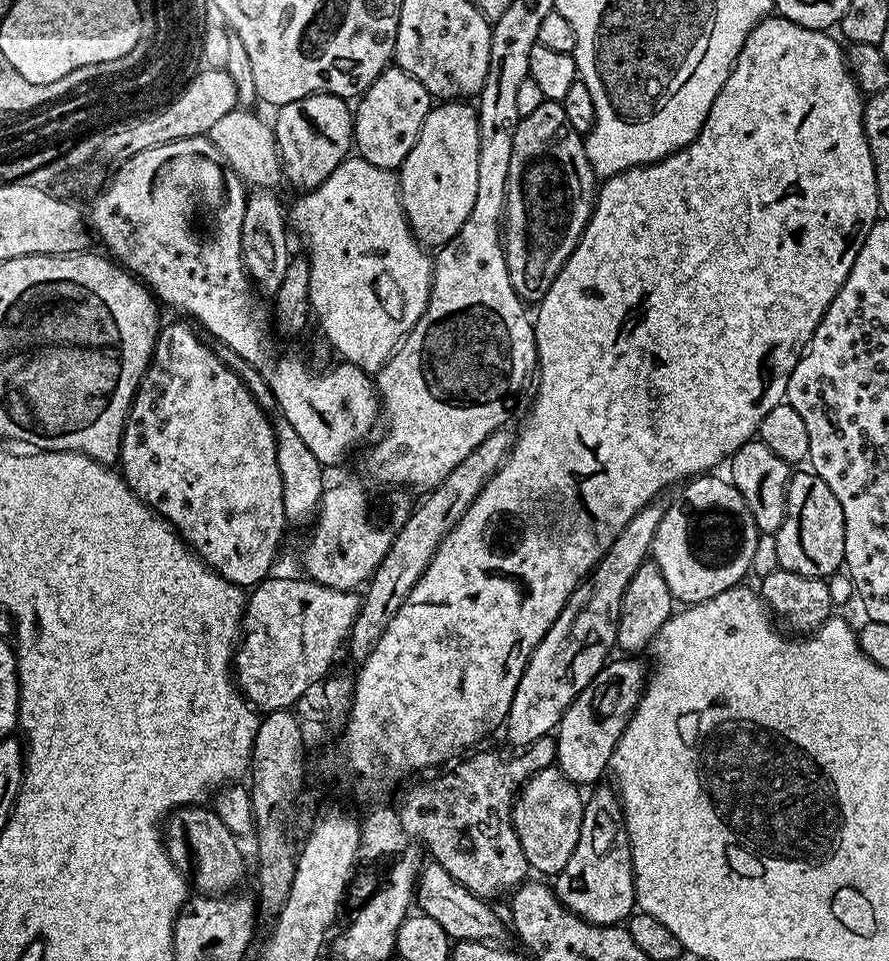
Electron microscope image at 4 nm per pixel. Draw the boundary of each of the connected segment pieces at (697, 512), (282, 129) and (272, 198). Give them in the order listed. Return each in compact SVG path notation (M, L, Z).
M705 474L687 481L684 493L665 507L658 534L654 534L651 559L662 570L673 601L684 606L701 604L737 587L751 570L762 540L740 491L731 479L716 475L720 474Z
M319 92L281 104L275 112L274 135L282 176L294 187L299 190L316 188L330 178L340 163L349 159L354 148L354 112L345 97Z
M255 189L253 193L245 199L242 220L244 266L249 277L255 283L260 282L267 295L272 296L282 284L292 257L288 242L288 218L286 208L283 208L273 189Z

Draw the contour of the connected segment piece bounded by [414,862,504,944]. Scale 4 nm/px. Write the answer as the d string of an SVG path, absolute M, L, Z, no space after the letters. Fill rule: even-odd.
M428 862L423 865L418 877L418 891L414 897L419 911L423 915L434 918L442 930L453 941L477 940L483 944L489 942L500 942L504 936L504 924L500 921L500 916L491 908L487 899L475 896L466 886L462 886L442 866L435 862Z

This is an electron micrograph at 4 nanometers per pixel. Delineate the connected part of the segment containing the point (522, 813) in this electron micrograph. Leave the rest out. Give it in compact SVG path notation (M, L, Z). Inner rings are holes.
M553 766L546 770L538 770L524 783L512 806L512 825L518 834L518 842L522 846L522 854L526 854L526 862L533 873L541 872L544 878L554 878L570 862L570 854L574 854L574 846L578 846L578 834L582 834L582 818L584 817L585 797L580 796L581 785L570 782L566 774Z

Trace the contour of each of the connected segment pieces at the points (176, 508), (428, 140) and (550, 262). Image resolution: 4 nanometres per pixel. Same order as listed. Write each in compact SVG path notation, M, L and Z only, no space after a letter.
M165 323L156 333L152 361L149 362L148 369L145 370L140 384L136 387L136 393L124 423L124 433L120 436L118 468L124 481L130 486L130 490L134 490L136 497L149 504L157 514L164 517L179 532L185 544L222 578L226 578L232 584L245 590L251 590L263 580L269 579L273 571L271 570L272 563L276 560L276 551L280 548L280 539L284 536L284 526L286 526L282 474L279 473L276 465L276 438L273 421L267 411L259 408L238 374L228 369L216 356L215 351L211 347L208 349L184 324Z
M440 102L428 113L426 122L422 122L422 130L414 150L406 154L404 163L398 169L400 186L400 204L404 207L404 217L412 235L421 245L436 250L449 244L462 230L466 218L470 218L470 210L474 210L474 198L478 198L478 122L476 108L468 102Z
M545 100L538 110L520 117L520 125L514 134L514 151L510 154L508 189L504 195L502 217L502 243L504 257L514 290L525 302L538 302L550 290L558 270L570 258L574 246L592 217L592 208L598 195L598 177L590 166L590 158L584 149L585 137L566 118L566 110L559 100Z

